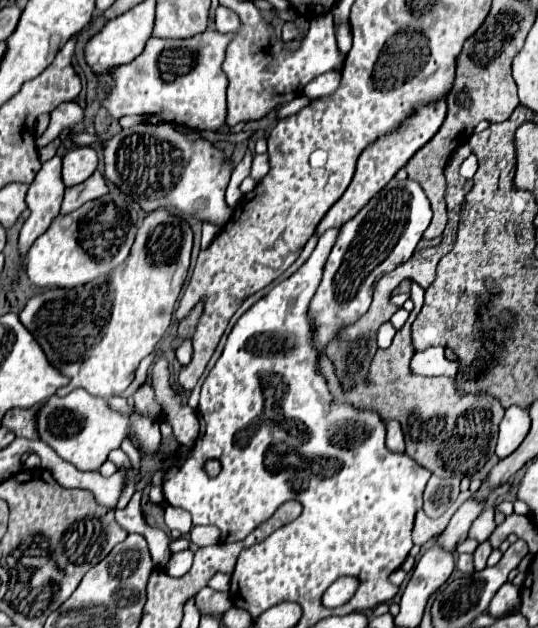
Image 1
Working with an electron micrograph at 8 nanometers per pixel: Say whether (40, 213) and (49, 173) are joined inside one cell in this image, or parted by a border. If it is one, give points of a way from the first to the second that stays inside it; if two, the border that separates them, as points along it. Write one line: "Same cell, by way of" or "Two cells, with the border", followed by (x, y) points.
Same cell, by way of (54, 194)

